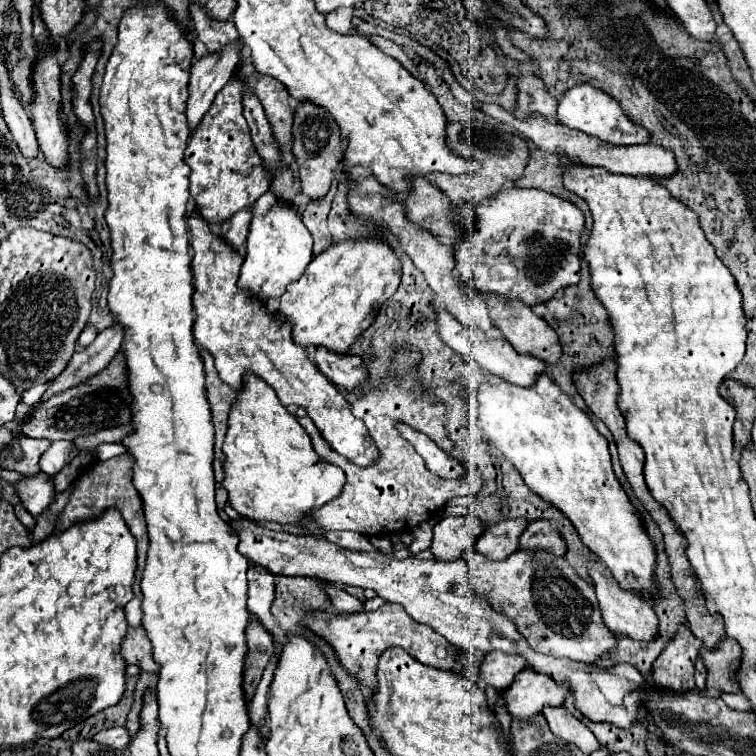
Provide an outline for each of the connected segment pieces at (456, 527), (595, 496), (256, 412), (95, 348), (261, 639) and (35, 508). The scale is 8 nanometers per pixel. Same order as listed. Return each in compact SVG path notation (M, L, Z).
M474 511L466 517L444 517L434 525L434 541L430 547L434 561L454 561L462 557L462 553L478 541L482 531L482 521Z
M542 373L534 385L520 387L512 385L508 381L486 381L478 385L474 391L466 385L460 391L460 397L464 401L476 401L476 423L474 427L480 429L480 433L496 447L500 453L518 469L524 483L546 503L562 511L574 529L578 531L582 543L612 571L614 579L630 591L636 591L644 597L650 597L656 593L656 583L652 581L654 567L656 567L656 555L654 545L648 539L644 525L628 501L624 489L620 487L612 465L610 465L610 453L608 453L608 441L604 435L598 433L598 429L592 425L592 419L574 405L574 401L546 375Z
M252 373L246 377L248 385L238 391L238 397L234 401L234 407L228 417L228 433L224 439L224 471L226 479L222 485L228 491L228 501L232 507L254 521L272 521L280 525L298 525L306 531L310 531L312 537L324 539L326 529L322 529L314 519L312 513L322 509L326 503L336 499L342 493L342 487L346 483L346 475L340 467L334 467L330 463L324 463L316 457L308 433L302 429L298 419L288 413L288 409L280 403L276 391L260 377L252 377Z
M116 323L112 327L100 331L98 337L94 339L94 343L90 347L86 347L84 351L74 353L68 367L54 381L50 381L46 393L42 395L40 401L46 401L48 397L68 391L76 385L82 385L88 379L92 379L94 375L98 375L100 371L104 371L104 367L120 351L122 341L124 341L124 329Z
M252 617L250 627L246 629L246 639L248 639L250 653L244 669L244 693L246 693L246 701L252 701L256 687L262 679L262 673L274 655L276 639L264 629L258 617Z
M38 473L36 477L16 483L16 489L24 507L32 517L42 515L54 503L54 497L56 497L54 477L46 473Z

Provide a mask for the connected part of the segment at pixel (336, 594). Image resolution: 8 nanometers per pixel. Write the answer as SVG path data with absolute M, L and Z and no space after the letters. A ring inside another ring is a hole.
M328 587L328 597L332 599L332 605L338 613L362 613L364 611L364 601L348 595L344 589Z

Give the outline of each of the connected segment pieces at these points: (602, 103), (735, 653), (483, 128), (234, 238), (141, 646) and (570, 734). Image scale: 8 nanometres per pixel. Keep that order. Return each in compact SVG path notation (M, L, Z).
M584 83L568 89L560 99L558 99L558 109L556 109L556 119L560 125L578 129L586 135L598 137L604 143L610 145L638 145L638 143L648 143L650 135L644 131L644 127L632 123L624 111L620 111L620 105L606 93L598 91L596 87Z
M720 639L718 647L702 651L702 659L708 671L704 695L718 697L720 693L740 693L738 667L742 659L742 647L734 639Z
M448 123L446 125L446 147L464 159L472 159L480 163L480 169L470 175L448 175L448 173L434 173L436 187L450 197L452 203L472 201L480 203L494 193L498 193L504 185L518 179L528 161L528 147L526 141L518 135L510 135L504 131L494 129L486 123Z
M244 209L244 213L236 213L236 217L232 217L232 221L226 221L224 225L220 225L220 239L226 241L232 249L240 249L246 241L248 235L248 225L250 225L250 209Z
M128 627L128 633L122 641L122 657L128 665L138 665L142 671L154 673L158 665L152 657L152 643L144 631L144 627Z
M548 707L548 709L544 709L544 717L550 725L550 731L558 739L564 739L564 741L576 745L582 753L592 755L600 749L600 743L596 741L594 733L564 707L556 707L556 709Z

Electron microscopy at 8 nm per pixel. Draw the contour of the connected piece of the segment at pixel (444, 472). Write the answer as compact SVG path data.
M402 421L394 425L396 431L412 443L412 447L416 449L416 453L426 461L426 467L428 471L432 471L434 475L442 477L442 479L456 479L460 481L466 473L466 469L462 467L460 461L456 461L454 457L450 457L446 451L442 451L432 439L428 439L428 435L424 435L422 431L410 427L410 425L404 425Z

